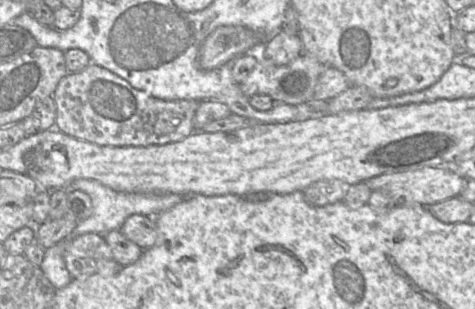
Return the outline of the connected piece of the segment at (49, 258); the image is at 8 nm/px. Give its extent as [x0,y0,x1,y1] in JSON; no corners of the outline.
[40,229,87,290]

